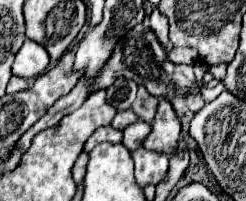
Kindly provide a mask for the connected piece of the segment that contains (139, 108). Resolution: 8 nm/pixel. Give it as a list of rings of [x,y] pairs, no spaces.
[[[139,86],[139,90],[137,90],[137,98],[135,98],[135,102],[133,102],[131,108],[133,108],[133,112],[135,112],[141,120],[151,122],[153,112],[157,110],[157,98],[151,96],[149,92],[145,92],[145,88]]]

